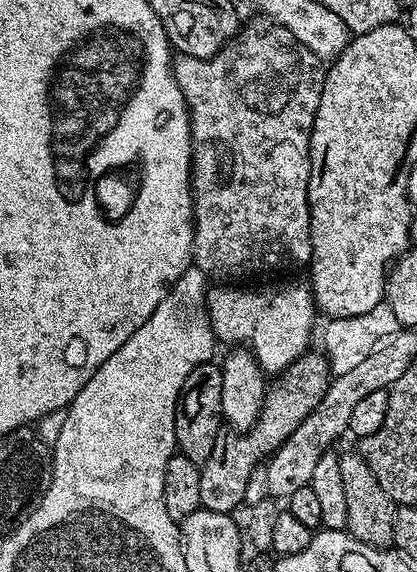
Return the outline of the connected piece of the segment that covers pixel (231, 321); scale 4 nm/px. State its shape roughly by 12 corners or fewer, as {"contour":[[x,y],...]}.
{"contour":[[216,285],[212,334],[261,368],[309,350],[318,308],[307,286]]}

